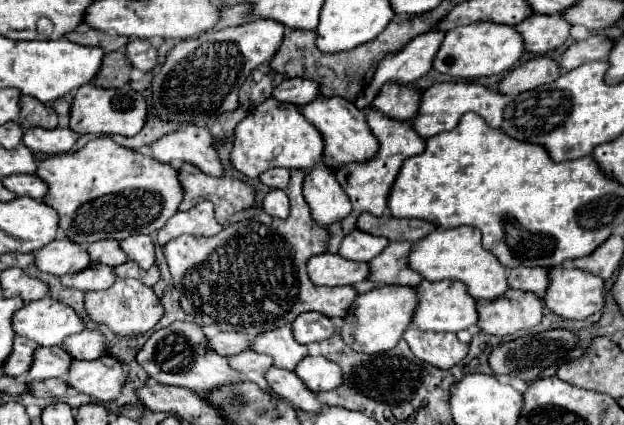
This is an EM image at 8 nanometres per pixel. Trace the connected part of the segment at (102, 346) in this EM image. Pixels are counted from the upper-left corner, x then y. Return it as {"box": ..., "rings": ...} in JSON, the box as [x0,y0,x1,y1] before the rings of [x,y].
{"box":[62,332,106,360],"rings":[[[80,332],[66,338],[66,344],[62,344],[64,350],[78,360],[96,360],[100,356],[106,356],[106,342],[100,332]]]}

